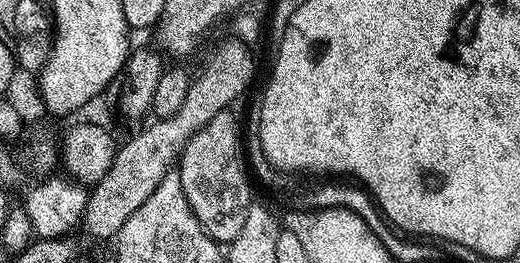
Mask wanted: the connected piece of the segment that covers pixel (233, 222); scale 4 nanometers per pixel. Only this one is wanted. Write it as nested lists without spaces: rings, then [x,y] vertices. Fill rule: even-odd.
[[[231,110],[221,112],[207,125],[202,126],[201,130],[197,130],[189,138],[177,159],[181,190],[185,190],[185,198],[193,210],[197,222],[201,222],[203,229],[220,246],[230,245],[231,241],[237,238],[237,234],[241,234],[241,229],[245,226],[245,218],[249,215],[249,206],[253,202],[253,196],[251,196],[253,176],[249,171],[248,157],[245,151],[245,132],[241,127],[241,120],[239,122],[233,112]]]

